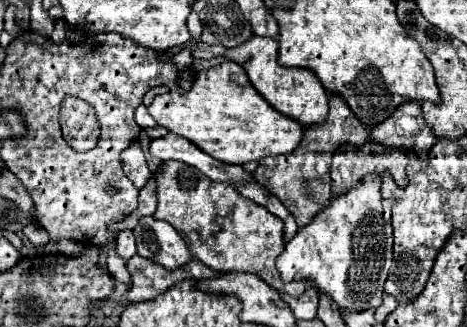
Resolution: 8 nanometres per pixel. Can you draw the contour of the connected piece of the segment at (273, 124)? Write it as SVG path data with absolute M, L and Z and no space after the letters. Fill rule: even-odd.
M224 61L210 71L198 73L192 89L184 95L156 95L148 111L158 125L186 137L204 153L210 153L210 157L234 165L290 153L304 137L304 127L296 119L274 111L234 61Z

